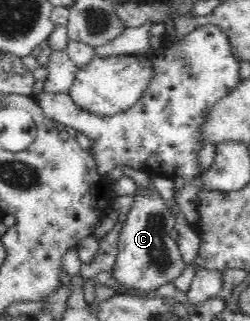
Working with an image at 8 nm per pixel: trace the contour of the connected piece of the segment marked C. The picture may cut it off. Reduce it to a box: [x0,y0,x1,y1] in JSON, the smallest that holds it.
[111,187,187,295]

